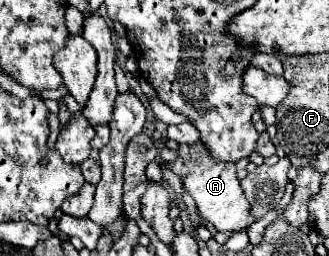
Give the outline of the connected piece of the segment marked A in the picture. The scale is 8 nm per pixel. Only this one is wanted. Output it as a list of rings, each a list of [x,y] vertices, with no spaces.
[[[201,140],[195,144],[181,144],[177,160],[167,166],[181,178],[199,212],[213,224],[217,232],[243,232],[253,222],[257,222],[257,218],[251,216],[251,204],[243,194],[239,178],[235,176],[235,162],[213,160]]]

